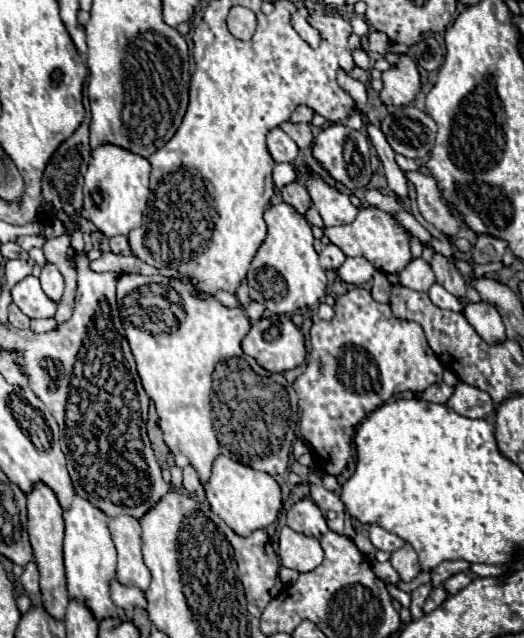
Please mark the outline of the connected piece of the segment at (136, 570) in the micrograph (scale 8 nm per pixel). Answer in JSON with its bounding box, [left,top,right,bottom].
[109,515,151,589]

